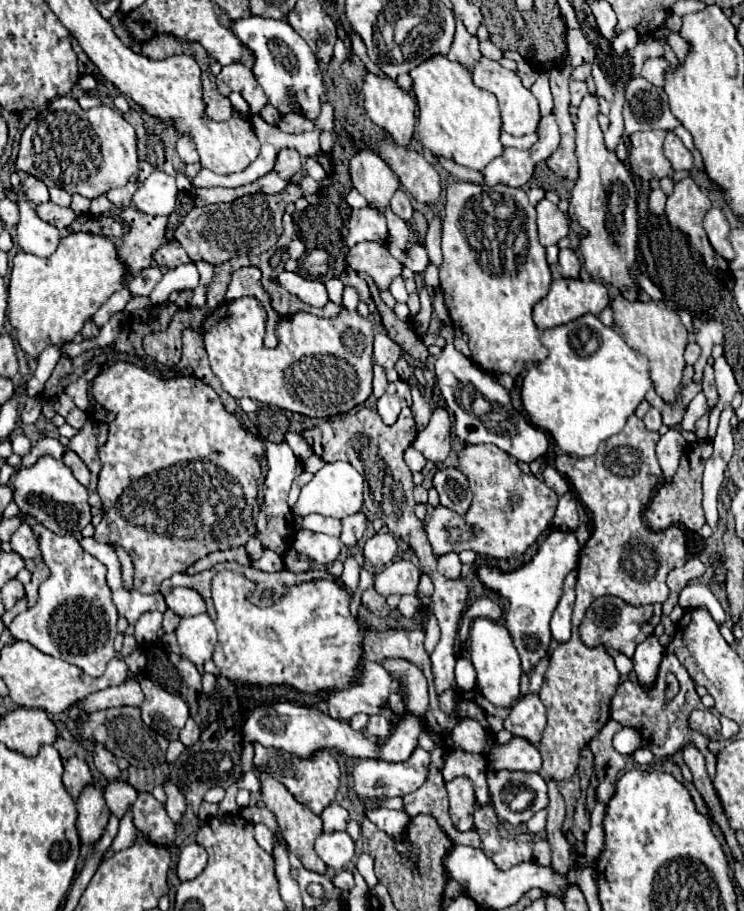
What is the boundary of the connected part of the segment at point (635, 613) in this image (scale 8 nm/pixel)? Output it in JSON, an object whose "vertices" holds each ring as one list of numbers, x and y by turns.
{"vertices":[[603,596,599,600,595,600,591,604,591,608,585,614,585,620,579,626,581,632,581,640,585,646,593,648,593,646,603,646,603,648,613,648,621,654,625,654,627,658,633,658,633,652,637,648,637,644,641,644,647,638,647,632,643,630,643,626,647,626,655,616,655,626,661,620,661,604,655,606,643,606,643,608,635,608,615,596]]}

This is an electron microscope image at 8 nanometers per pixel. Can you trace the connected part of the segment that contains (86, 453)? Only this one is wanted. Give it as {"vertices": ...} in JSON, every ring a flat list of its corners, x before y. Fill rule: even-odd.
{"vertices":[[85,424,77,436,71,438,69,448,87,464,91,470,91,484,89,484,89,504,95,508,101,508,101,498,97,494,97,476,101,470,101,462,97,456,97,432,99,428,95,424]]}

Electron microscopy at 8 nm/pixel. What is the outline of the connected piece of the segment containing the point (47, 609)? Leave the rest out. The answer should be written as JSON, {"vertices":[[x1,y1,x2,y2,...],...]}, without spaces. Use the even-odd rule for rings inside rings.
{"vertices":[[19,514,19,516,23,518,23,522,27,522,27,524,31,524,31,526,35,528,35,532,37,532,37,536,39,536,41,556,43,556,45,564,49,566,51,576,49,576,49,578,39,586,39,600,37,600,37,604,35,604,35,606,31,606,31,608,27,608,25,612,21,612,21,614,17,614,17,616,13,618,13,622,11,622,11,626,9,626,11,640,23,640,23,642,29,642,29,644,33,644,37,650,41,650,41,652,45,652,45,654,51,654,51,656,55,656,55,658,61,658,61,660,65,660,65,662,69,662,69,664,75,664,75,666,79,666,85,674,89,674,89,676,97,678,97,676,101,676,101,674,105,672,107,662,115,656,113,640,115,640,115,636,117,636,117,608,115,608,115,604,113,604,113,600,111,600,111,588,107,586,107,580,105,580,105,568,103,568,103,564,99,564,99,560,95,560,91,554,83,552,83,548,81,548,81,544,79,544,79,540,77,540,77,538,73,538,73,536,57,536,57,534,49,532,47,528,43,528,41,524,37,524,35,520,31,520,31,516,23,516,23,514]]}

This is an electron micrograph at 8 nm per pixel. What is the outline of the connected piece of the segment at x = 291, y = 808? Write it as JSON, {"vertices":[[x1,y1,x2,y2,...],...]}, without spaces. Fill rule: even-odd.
{"vertices":[[263,772,261,774,261,794,263,794,263,802,265,806,277,816,277,822,279,822,279,828,283,832,283,838,285,842,289,844,289,850,303,862,303,866,311,872,317,872,317,874,325,874,327,872,327,866,323,864,323,860,315,854,313,850,313,842,315,838,323,832,323,824,321,824,321,818,317,814,313,814,309,808,305,808,303,804,299,804,283,784,279,784,271,774]]}

